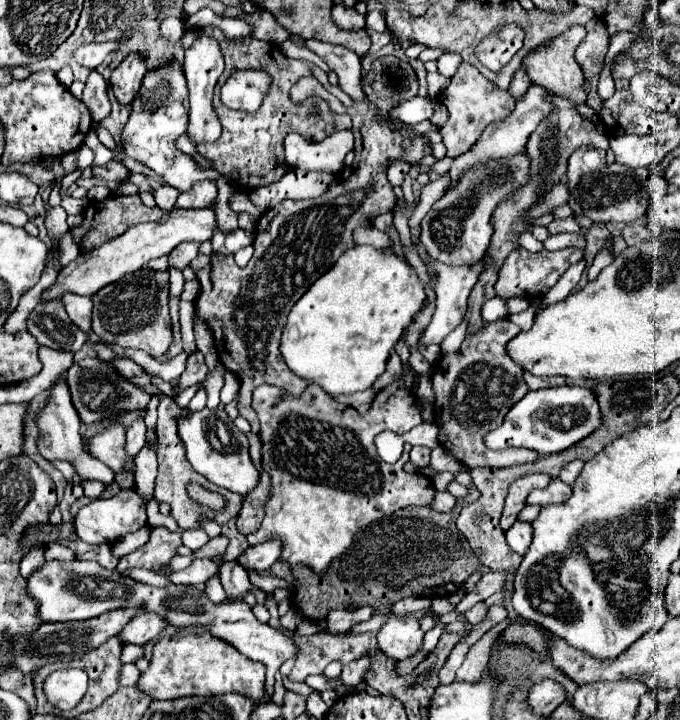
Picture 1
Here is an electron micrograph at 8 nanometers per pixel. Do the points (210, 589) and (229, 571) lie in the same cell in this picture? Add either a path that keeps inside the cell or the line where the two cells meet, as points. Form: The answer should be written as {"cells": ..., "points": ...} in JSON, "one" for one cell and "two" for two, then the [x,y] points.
{"cells":"two","points":[[219,575],[220,582],[224,587],[224,592],[226,592],[226,596],[228,596],[228,598],[226,598],[226,602]]}

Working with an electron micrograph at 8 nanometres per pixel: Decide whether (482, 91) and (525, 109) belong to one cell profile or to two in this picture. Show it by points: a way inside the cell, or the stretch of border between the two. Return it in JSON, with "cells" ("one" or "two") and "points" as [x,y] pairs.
{"cells":"two","points":[[472,146],[492,122],[504,120],[505,117],[512,114],[516,99]]}

